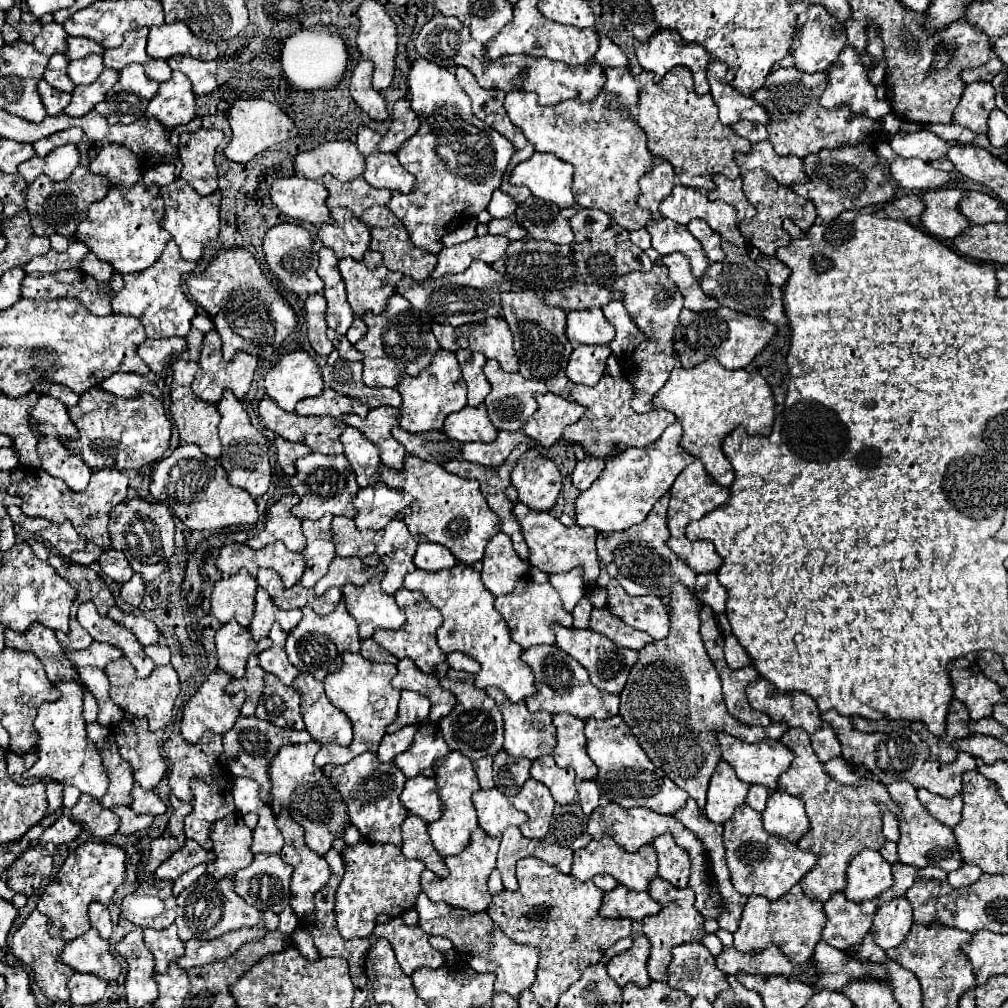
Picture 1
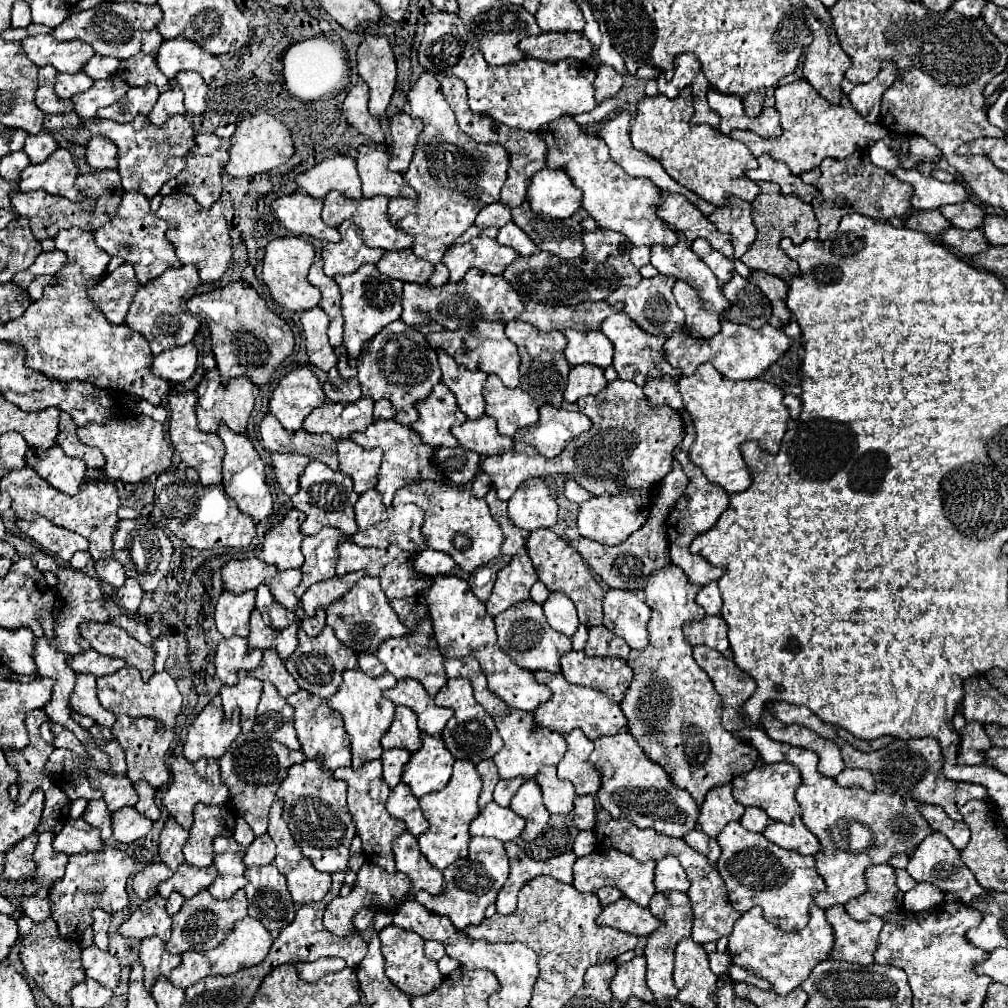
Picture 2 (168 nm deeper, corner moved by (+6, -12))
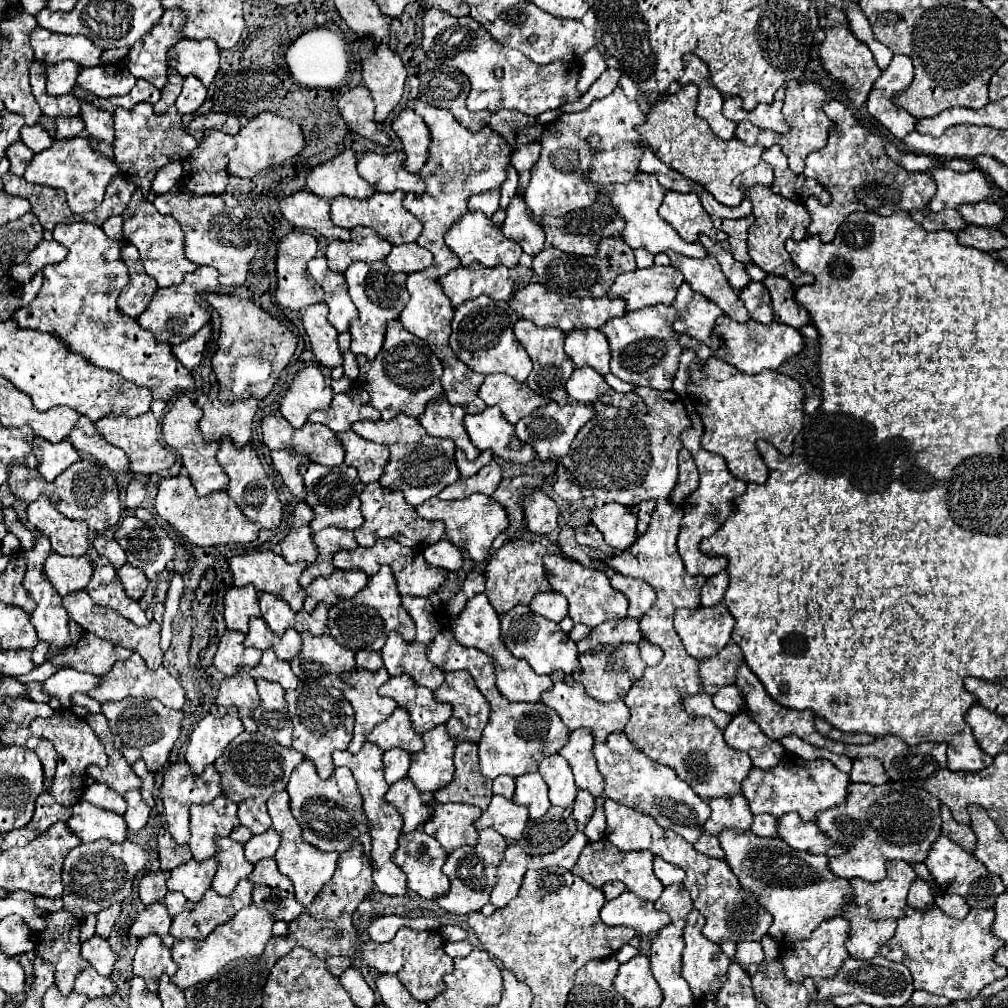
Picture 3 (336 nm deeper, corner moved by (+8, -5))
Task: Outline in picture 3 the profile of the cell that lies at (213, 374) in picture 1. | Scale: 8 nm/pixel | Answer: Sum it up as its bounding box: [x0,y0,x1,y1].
[199,395,257,447]

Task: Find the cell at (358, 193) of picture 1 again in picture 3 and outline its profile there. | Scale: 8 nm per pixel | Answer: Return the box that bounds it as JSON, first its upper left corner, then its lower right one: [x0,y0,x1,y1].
[331,191,421,245]

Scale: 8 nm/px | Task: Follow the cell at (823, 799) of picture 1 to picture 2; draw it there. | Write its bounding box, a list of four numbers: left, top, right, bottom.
[735,728,931,910]

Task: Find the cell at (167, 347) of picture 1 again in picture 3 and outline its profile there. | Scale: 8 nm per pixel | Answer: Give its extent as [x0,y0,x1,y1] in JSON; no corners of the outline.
[173,325,211,369]

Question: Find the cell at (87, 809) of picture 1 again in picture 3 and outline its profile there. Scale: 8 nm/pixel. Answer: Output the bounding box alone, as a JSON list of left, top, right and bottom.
[83,781,127,815]

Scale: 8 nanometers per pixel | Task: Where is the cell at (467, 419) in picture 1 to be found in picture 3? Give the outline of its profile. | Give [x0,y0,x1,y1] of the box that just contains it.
[465,407,537,465]

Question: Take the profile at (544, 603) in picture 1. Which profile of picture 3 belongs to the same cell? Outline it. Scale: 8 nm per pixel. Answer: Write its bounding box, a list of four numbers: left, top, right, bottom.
[501,605,579,675]

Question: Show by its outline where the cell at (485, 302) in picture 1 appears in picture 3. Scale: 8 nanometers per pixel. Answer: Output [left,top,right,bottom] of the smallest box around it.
[439,265,533,307]

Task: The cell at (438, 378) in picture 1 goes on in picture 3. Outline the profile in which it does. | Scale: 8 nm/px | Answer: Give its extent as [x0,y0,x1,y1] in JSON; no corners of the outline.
[419,395,481,459]

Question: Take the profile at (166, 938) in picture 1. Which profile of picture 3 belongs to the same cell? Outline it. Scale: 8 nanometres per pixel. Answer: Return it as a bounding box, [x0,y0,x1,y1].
[133,935,177,993]

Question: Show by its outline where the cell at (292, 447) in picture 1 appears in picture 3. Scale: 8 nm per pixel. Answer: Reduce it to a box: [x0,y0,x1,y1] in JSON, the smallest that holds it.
[271,449,309,501]

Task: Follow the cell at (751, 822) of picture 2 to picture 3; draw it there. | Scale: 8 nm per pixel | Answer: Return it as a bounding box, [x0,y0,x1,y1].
[751,815,779,837]

